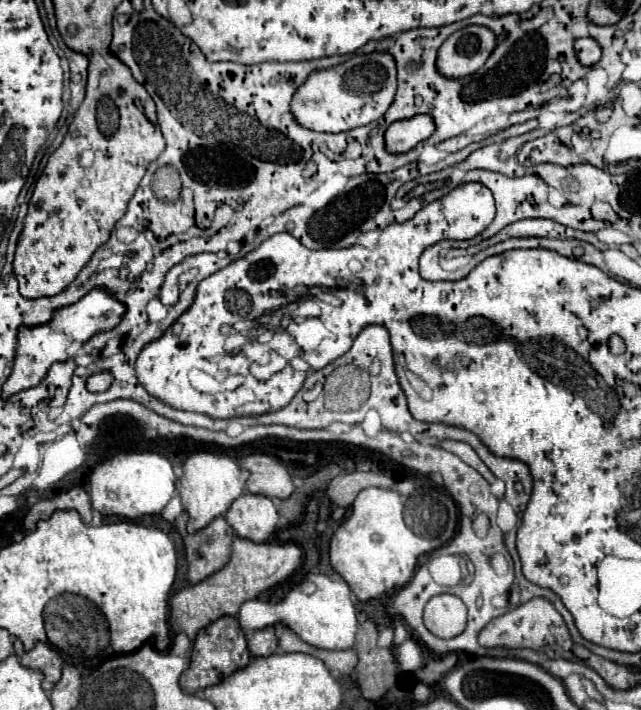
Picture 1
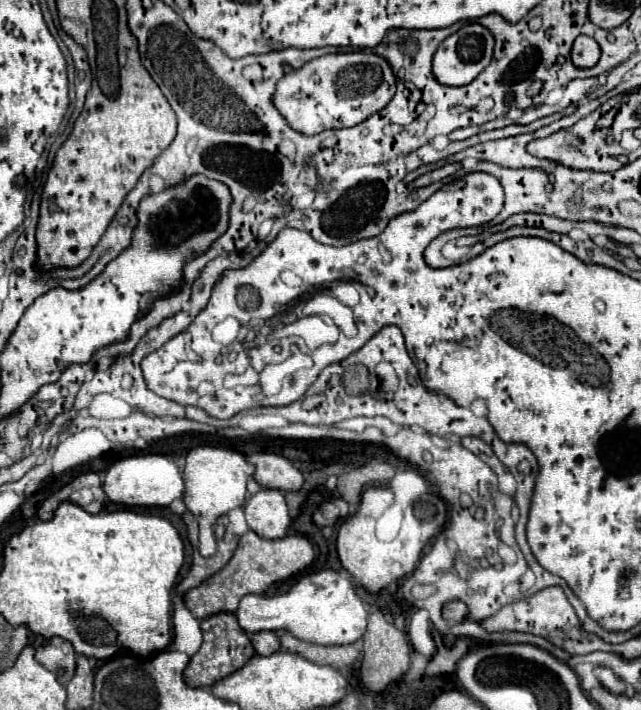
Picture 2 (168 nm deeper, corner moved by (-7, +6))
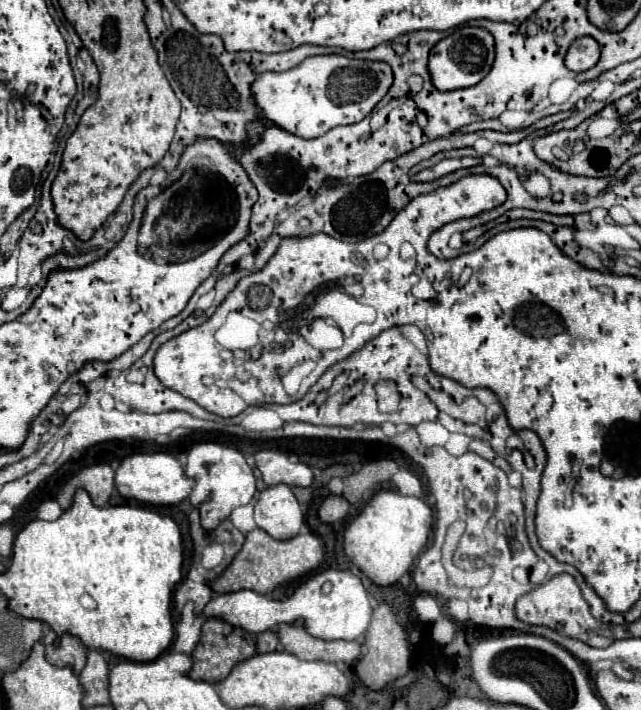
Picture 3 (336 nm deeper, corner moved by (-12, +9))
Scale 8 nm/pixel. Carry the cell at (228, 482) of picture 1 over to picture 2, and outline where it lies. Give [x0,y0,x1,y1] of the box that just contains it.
[183,447,255,557]

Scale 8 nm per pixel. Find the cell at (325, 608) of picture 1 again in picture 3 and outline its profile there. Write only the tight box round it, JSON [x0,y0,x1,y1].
[204,570,372,640]

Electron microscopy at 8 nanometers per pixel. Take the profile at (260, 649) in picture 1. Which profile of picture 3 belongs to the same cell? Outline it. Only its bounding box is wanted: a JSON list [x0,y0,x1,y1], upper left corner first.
[256,630,278,652]

